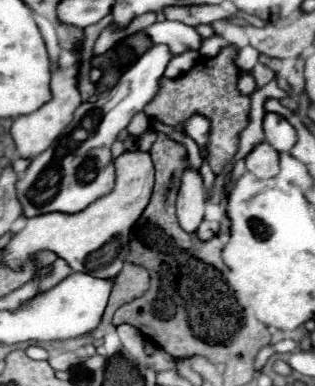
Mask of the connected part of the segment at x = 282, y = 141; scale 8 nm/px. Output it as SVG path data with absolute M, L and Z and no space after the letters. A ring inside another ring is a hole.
M267 114L263 120L265 128L265 140L277 150L277 152L289 152L291 146L297 142L297 130L279 114Z

